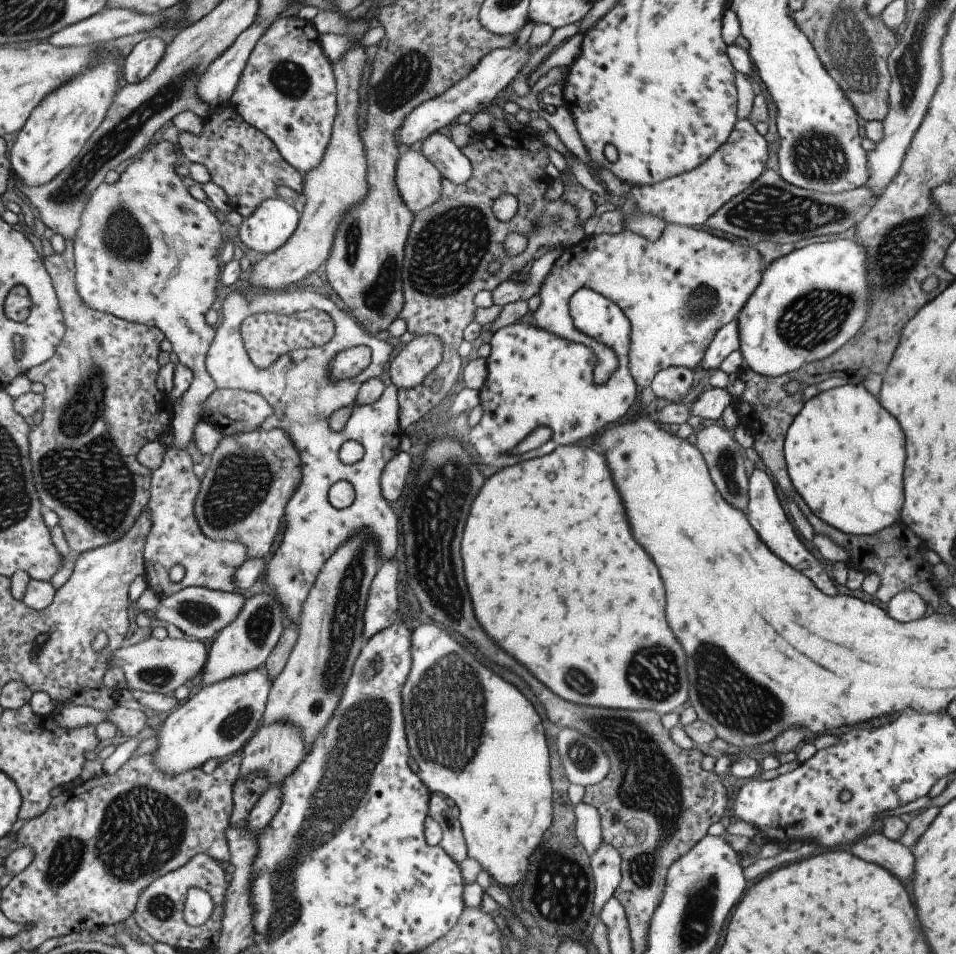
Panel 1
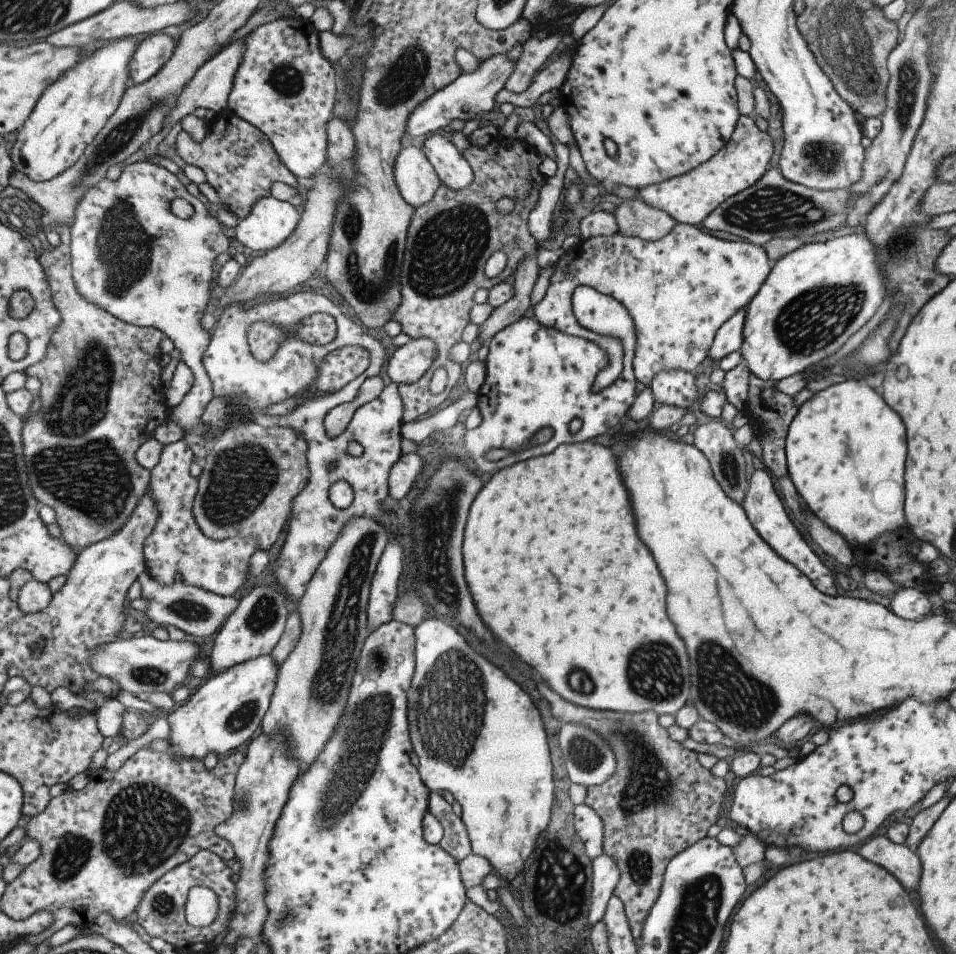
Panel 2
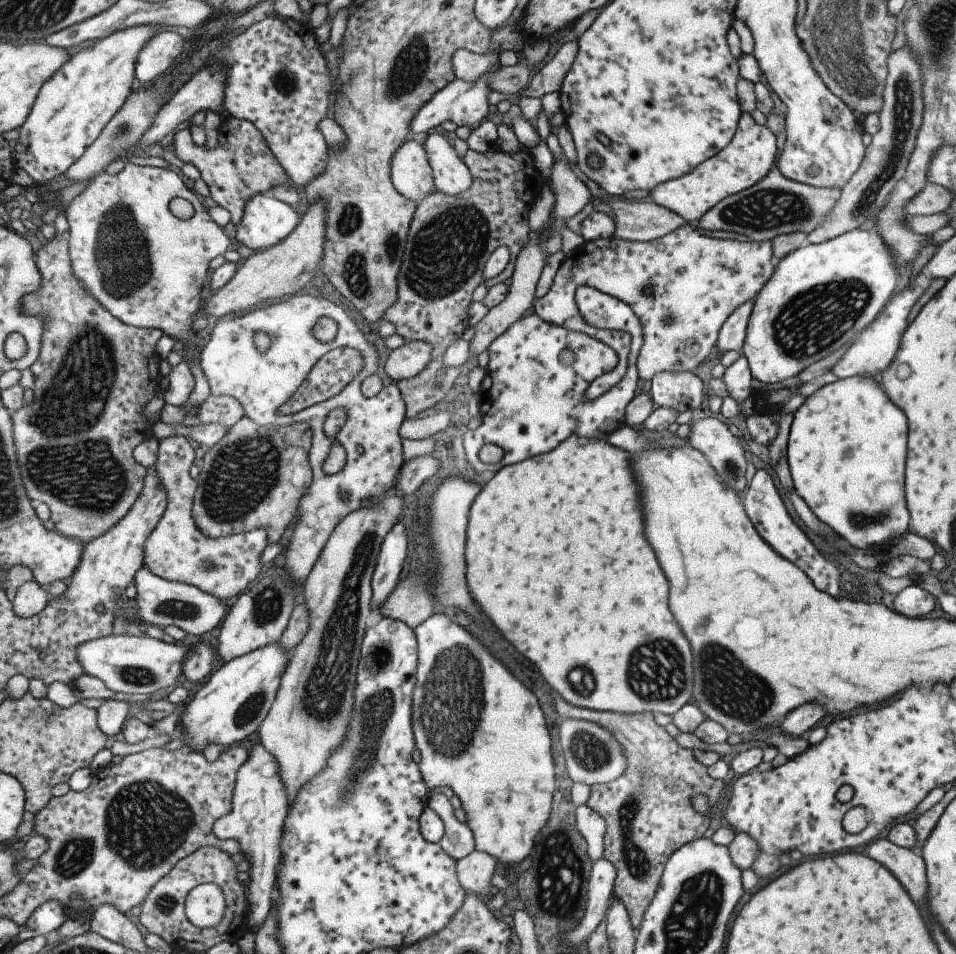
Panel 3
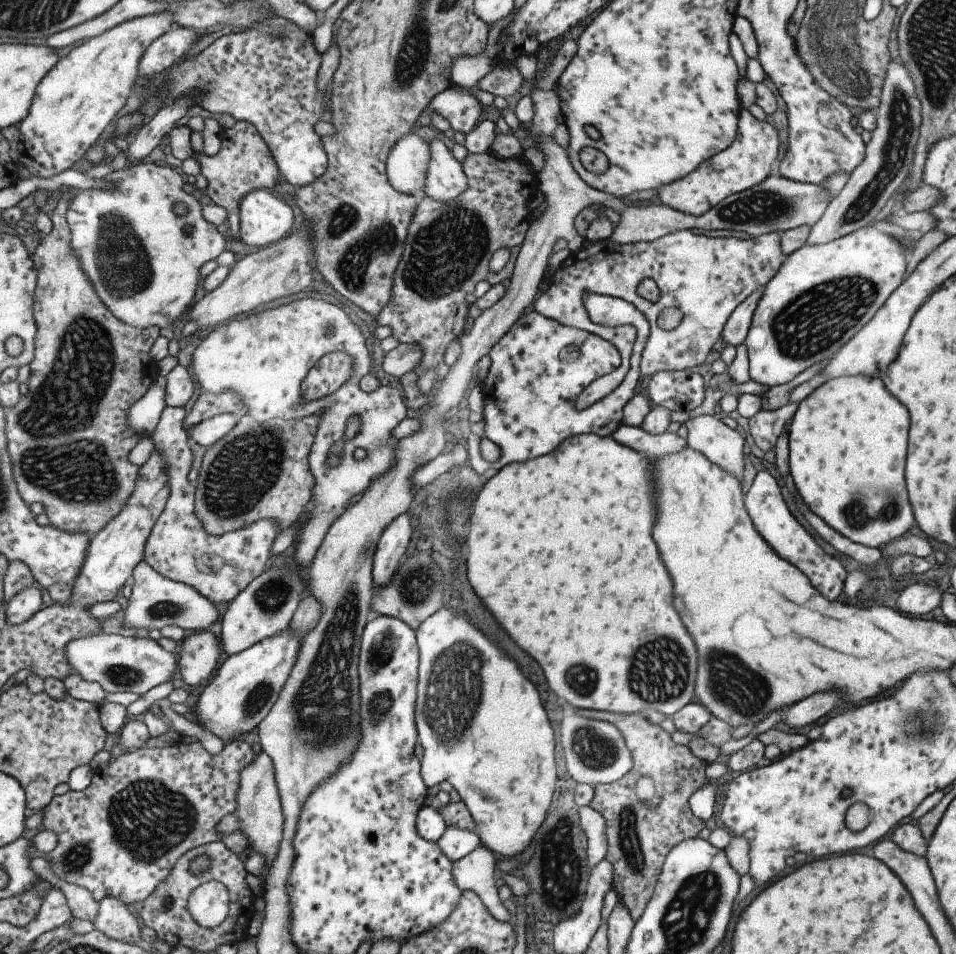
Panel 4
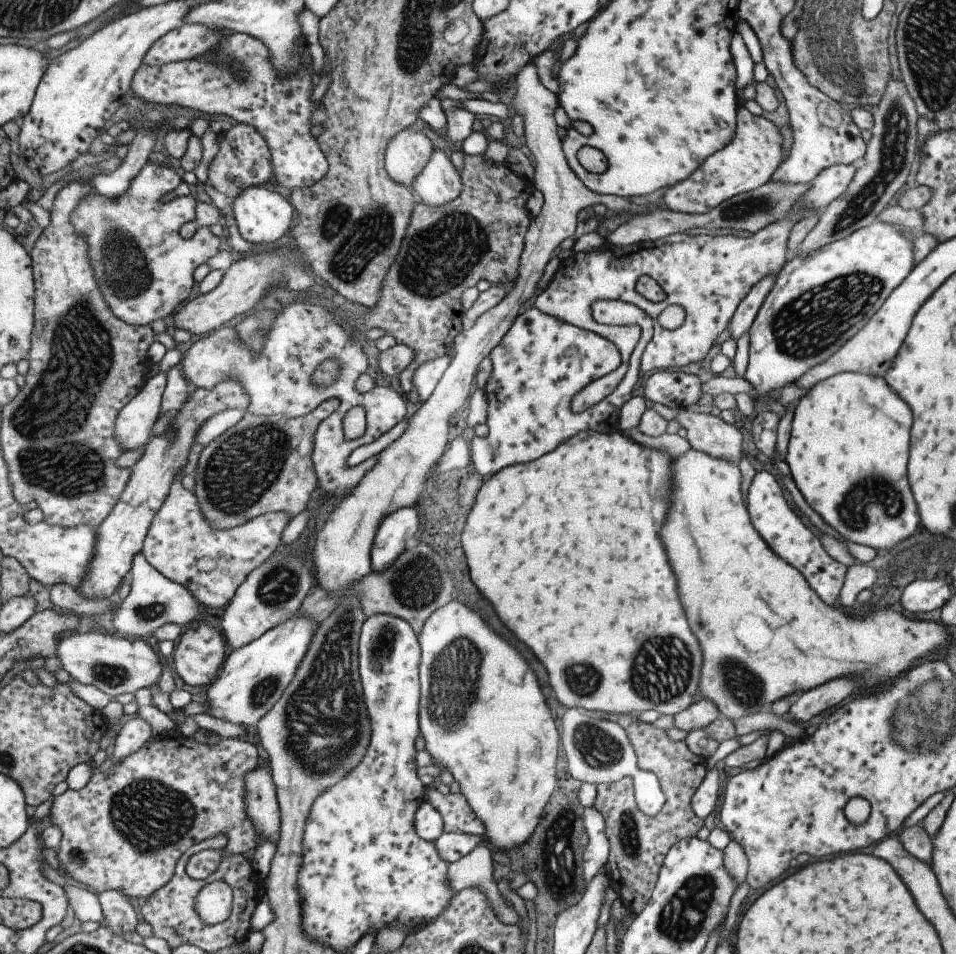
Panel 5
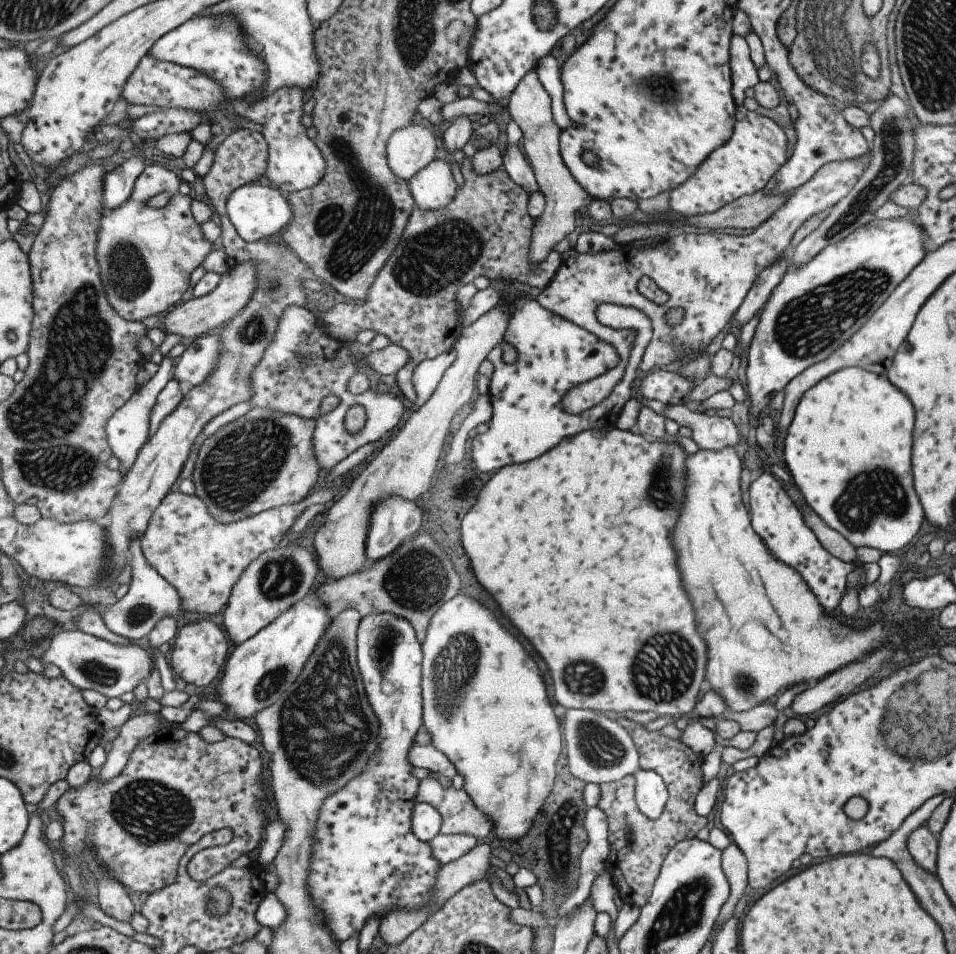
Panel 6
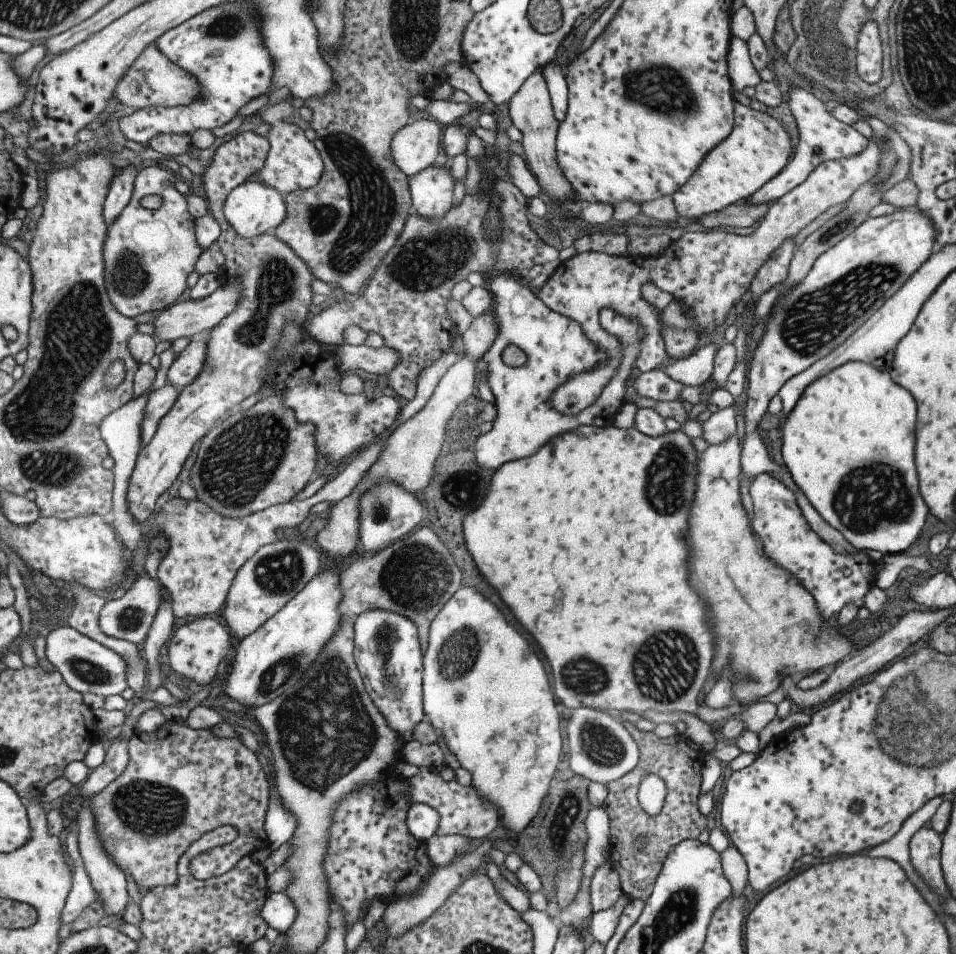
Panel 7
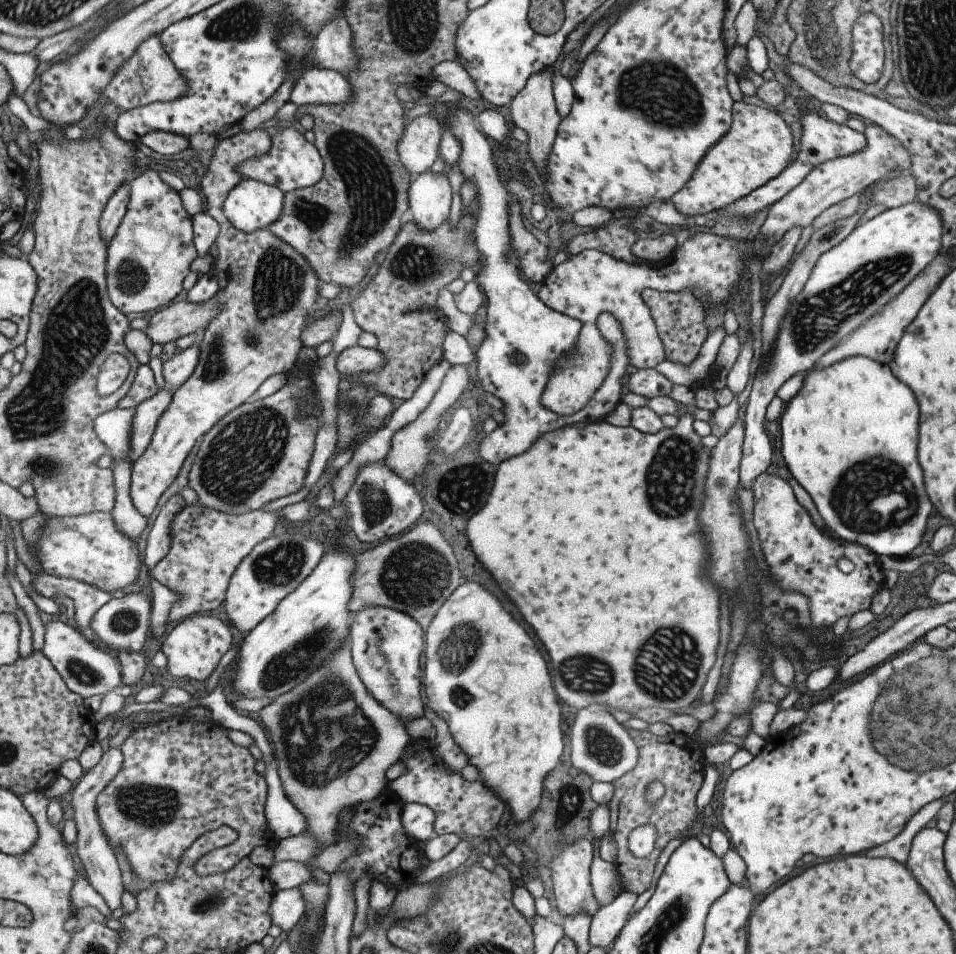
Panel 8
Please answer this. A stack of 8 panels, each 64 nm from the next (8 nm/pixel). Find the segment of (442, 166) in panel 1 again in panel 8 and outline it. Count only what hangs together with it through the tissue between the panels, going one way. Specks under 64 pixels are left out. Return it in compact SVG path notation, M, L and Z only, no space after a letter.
M431 170L411 178L407 189L407 208L419 230L431 232L446 220L451 204L451 187L447 176Z

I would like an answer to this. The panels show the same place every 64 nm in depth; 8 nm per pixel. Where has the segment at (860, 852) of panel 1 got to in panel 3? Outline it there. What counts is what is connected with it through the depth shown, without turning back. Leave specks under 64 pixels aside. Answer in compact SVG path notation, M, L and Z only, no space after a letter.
M882 835L869 842L865 855L891 872L915 904L927 906L925 863L917 850L897 846Z

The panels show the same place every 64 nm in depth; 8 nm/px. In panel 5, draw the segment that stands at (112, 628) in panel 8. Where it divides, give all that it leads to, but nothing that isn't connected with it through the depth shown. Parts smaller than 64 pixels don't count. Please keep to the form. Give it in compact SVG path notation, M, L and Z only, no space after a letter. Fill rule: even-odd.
M166 372L152 375L143 388L117 412L113 422L113 438L125 452L141 448L150 439L159 416ZM141 553L133 556L128 574L131 578L129 579L127 596L123 600L114 601L111 604L113 612L111 624L113 624L115 632L118 632L121 637L132 636L132 639L146 639L164 624L180 626L191 623L193 625L205 619L204 617L207 615L206 608L203 608L187 592L187 588L183 588L179 583L175 583L159 574L152 566L149 566Z

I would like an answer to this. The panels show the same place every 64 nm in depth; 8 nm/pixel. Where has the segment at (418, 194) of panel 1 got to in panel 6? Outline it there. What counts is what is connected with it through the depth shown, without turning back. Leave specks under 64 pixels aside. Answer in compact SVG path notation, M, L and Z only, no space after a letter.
M408 124L396 130L386 142L385 158L389 170L407 182L435 158L436 131L421 124Z

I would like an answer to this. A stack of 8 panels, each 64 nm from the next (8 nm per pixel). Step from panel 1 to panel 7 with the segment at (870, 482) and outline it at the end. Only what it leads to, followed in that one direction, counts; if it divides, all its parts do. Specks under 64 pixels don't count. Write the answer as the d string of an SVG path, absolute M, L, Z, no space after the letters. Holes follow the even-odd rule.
M847 362L834 368L805 387L789 416L782 419L781 428L779 452L792 481L819 516L851 546L857 550L875 550L885 556L905 552L915 542L927 518L927 506L917 490L913 462L915 400L889 378L888 371L877 370L863 362ZM877 498L881 510L891 510L891 514L885 512L875 518ZM865 500L873 500L873 510ZM875 520L879 524L875 524Z

